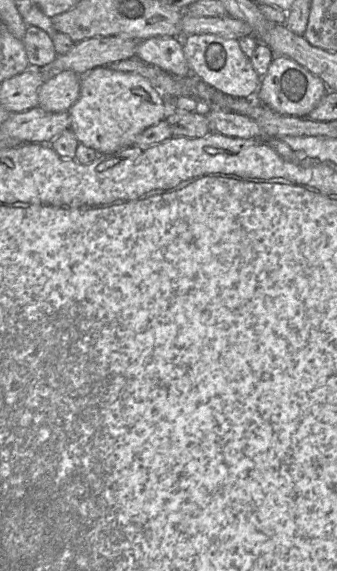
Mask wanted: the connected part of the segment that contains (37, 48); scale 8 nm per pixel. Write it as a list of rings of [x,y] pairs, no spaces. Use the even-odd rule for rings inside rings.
[[[28,26],[22,40],[27,53],[29,66],[41,69],[51,64],[57,54],[52,39],[43,30],[35,26]]]

